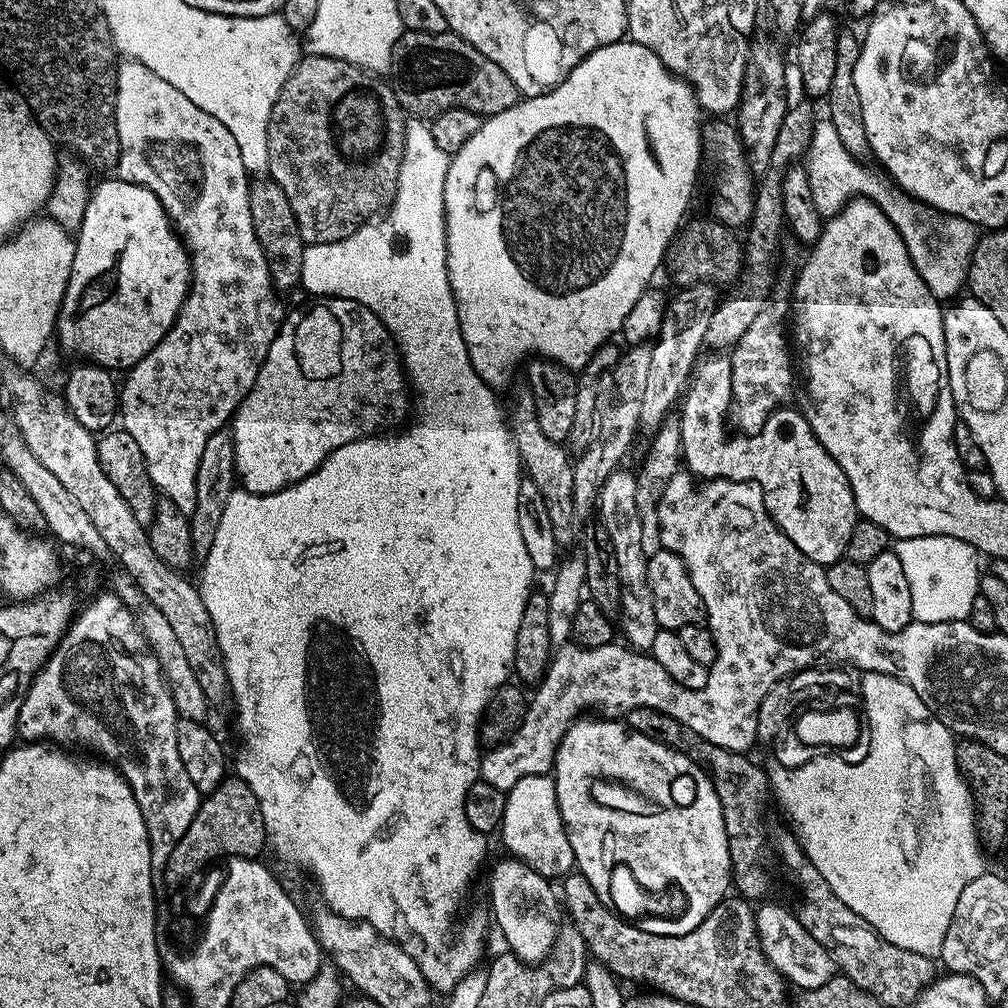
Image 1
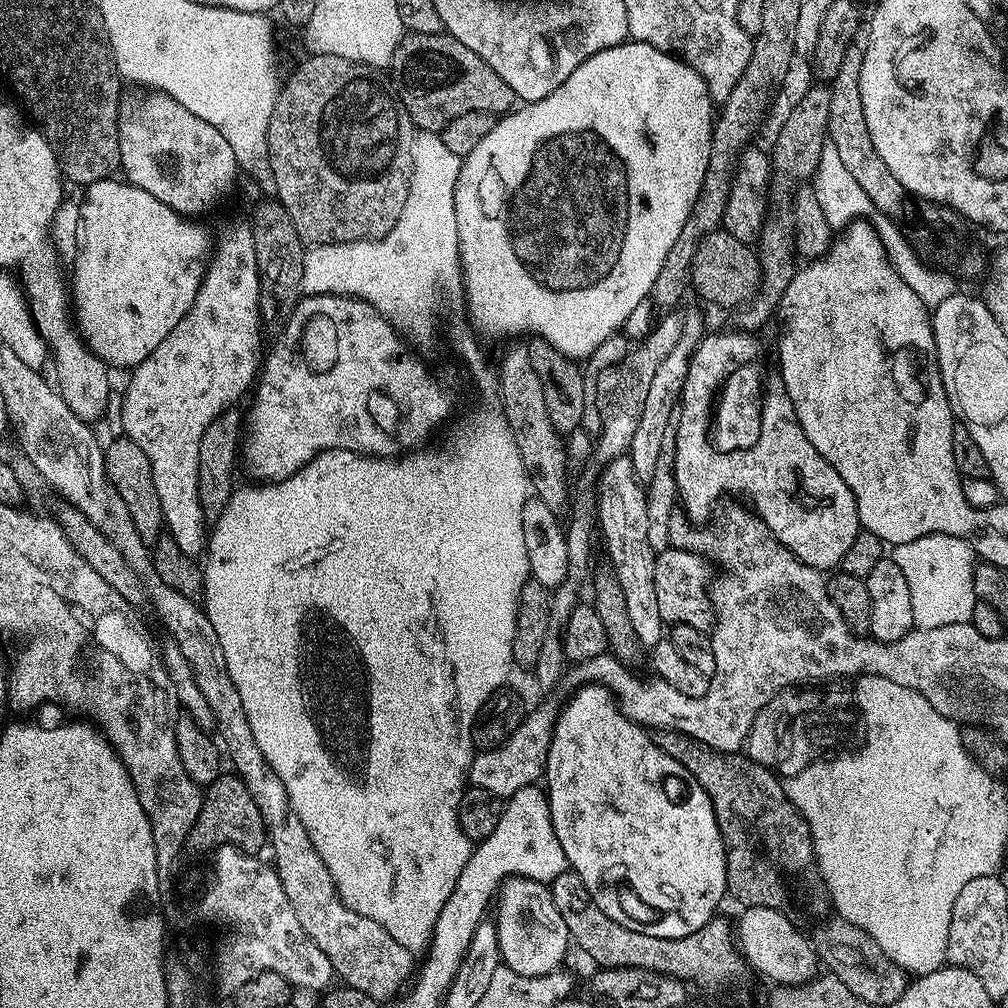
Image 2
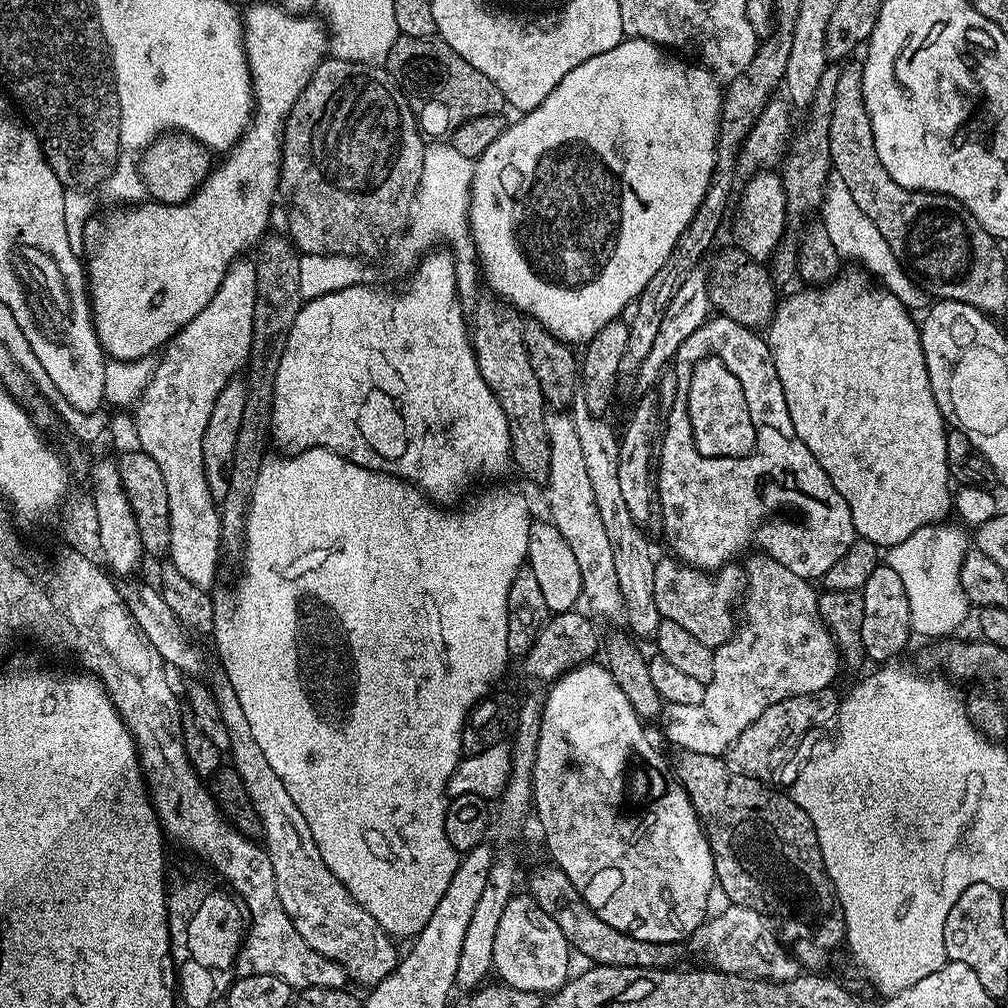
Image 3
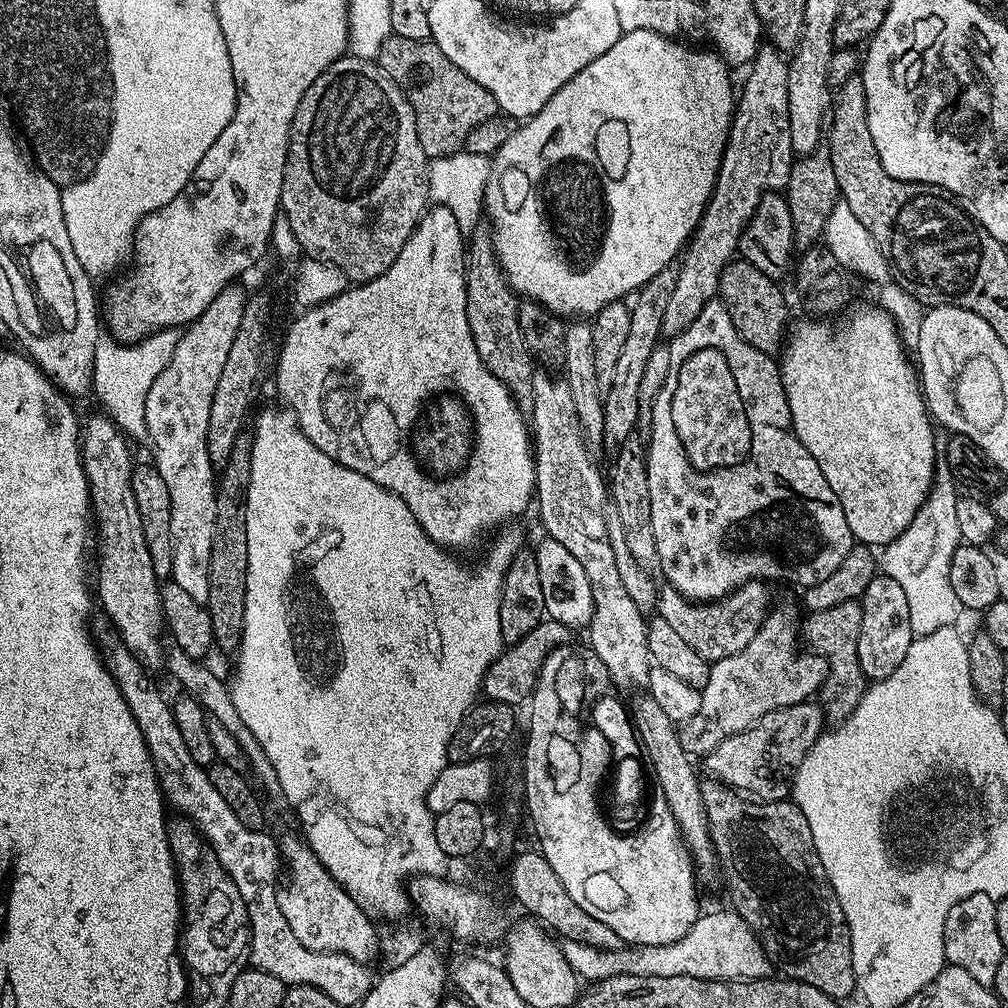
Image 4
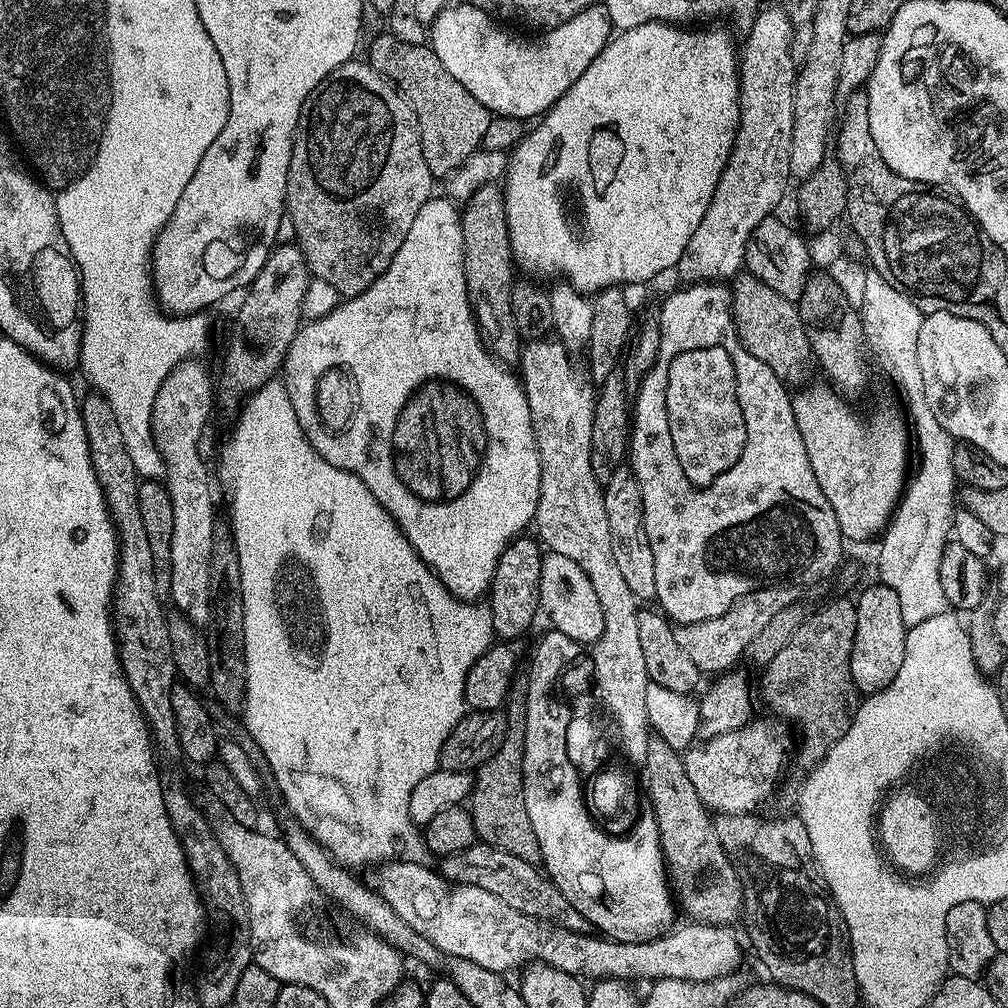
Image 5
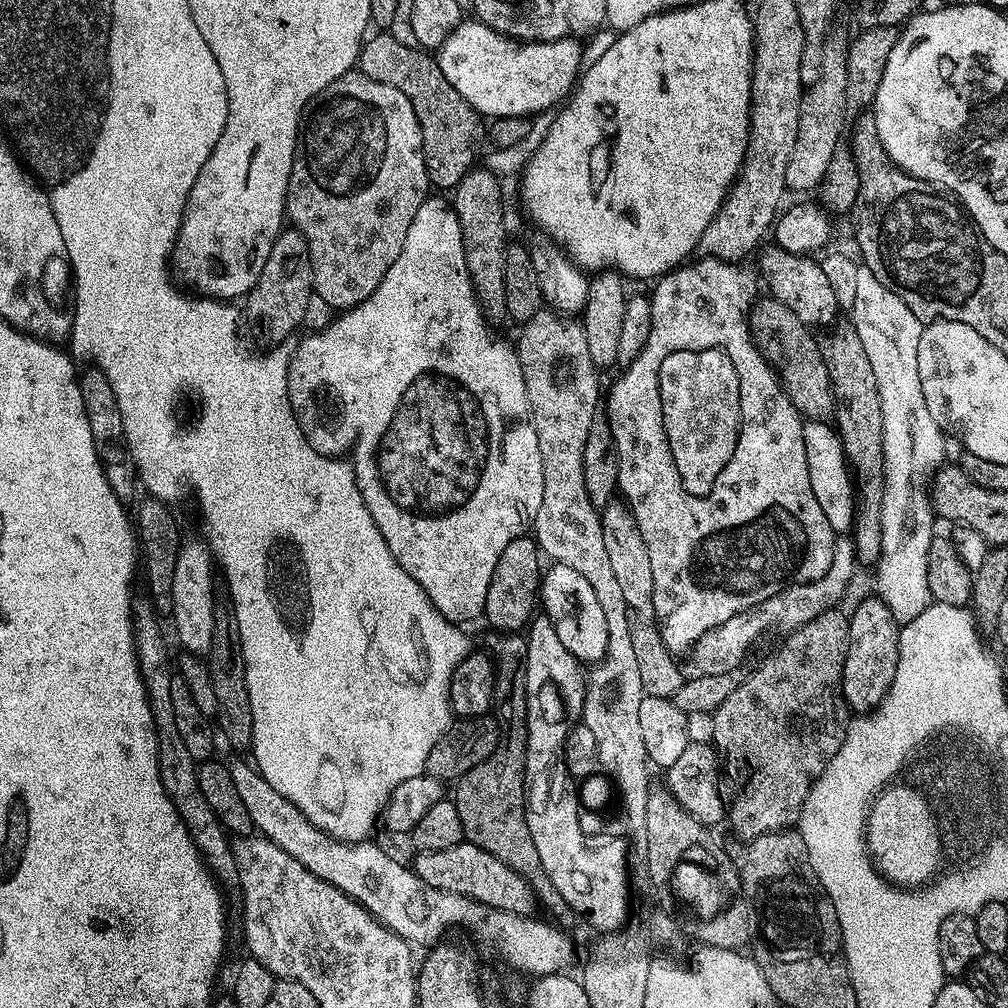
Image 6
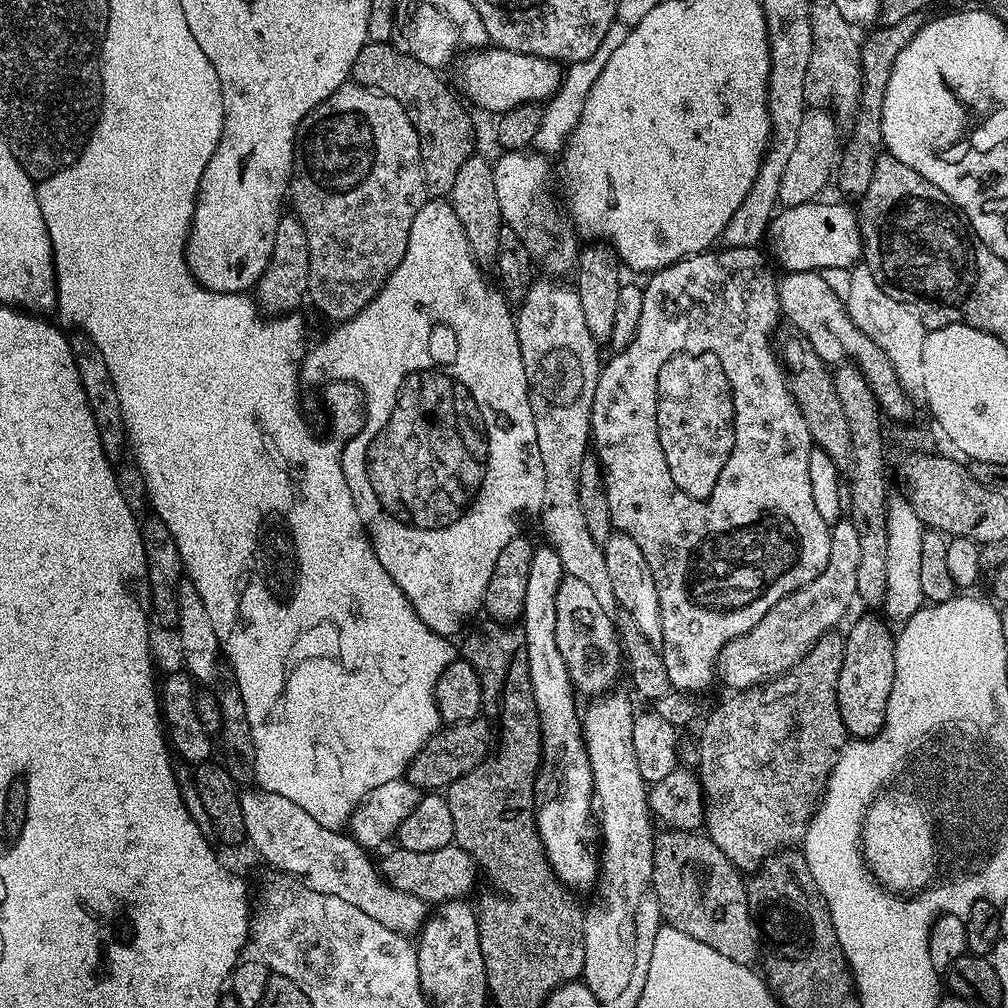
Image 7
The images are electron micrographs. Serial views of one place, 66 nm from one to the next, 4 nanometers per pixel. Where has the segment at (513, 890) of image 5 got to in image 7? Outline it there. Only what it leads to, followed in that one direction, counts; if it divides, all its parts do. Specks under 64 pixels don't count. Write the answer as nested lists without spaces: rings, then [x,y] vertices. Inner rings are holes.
[[[455,842],[442,846],[433,852],[415,852],[397,847],[396,852],[388,852],[378,860],[378,869],[388,884],[406,894],[416,895],[427,902],[443,902],[467,897],[468,891],[476,884],[478,869],[476,864]]]

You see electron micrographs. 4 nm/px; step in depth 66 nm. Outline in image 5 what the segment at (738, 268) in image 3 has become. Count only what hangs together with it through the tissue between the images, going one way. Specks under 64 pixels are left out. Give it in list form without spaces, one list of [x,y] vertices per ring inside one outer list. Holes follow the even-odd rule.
[[[740,274],[735,277],[734,283],[736,285],[731,285],[730,288],[732,320],[736,323],[736,336],[744,349],[754,354],[754,358],[766,362],[766,366],[770,366],[770,370],[778,374],[785,386],[807,385],[813,379],[814,357],[808,329],[804,326],[804,319],[800,317],[799,307],[793,301],[782,298],[778,290],[770,290],[770,286],[766,286],[766,282],[756,276]]]

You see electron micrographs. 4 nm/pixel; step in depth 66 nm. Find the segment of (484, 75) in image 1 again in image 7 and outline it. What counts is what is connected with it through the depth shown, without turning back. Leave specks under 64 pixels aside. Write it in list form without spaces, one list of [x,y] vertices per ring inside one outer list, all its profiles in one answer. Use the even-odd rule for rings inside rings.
[[[369,42],[364,44],[362,50],[358,50],[358,58],[354,58],[352,63],[351,79],[364,88],[372,88],[383,96],[394,98],[404,107],[414,130],[418,134],[422,174],[424,175],[424,184],[428,187],[429,197],[451,197],[454,190],[454,177],[458,175],[459,167],[474,152],[474,148],[472,148],[472,120],[468,117],[467,110],[460,105],[461,97],[459,95],[456,97],[448,89],[447,82],[440,77],[441,73],[437,69],[423,65],[422,62],[418,62],[418,59],[409,55],[407,51],[399,52],[398,49],[392,47],[391,43],[376,44]]]

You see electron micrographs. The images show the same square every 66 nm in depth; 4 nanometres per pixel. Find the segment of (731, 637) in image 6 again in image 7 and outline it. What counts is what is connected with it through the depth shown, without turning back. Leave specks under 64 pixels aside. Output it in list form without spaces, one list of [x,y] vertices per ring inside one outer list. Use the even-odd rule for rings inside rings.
[[[848,518],[835,521],[831,525],[831,529],[830,558],[826,562],[826,570],[822,570],[822,574],[818,574],[818,578],[814,578],[814,582],[794,590],[786,598],[779,600],[749,632],[726,642],[726,646],[720,652],[720,657],[716,659],[716,671],[719,679],[721,681],[724,679],[728,690],[754,688],[761,682],[767,682],[779,676],[781,672],[788,671],[811,650],[818,638],[837,627],[836,623],[847,614],[852,600],[854,604],[857,599],[856,587],[858,586],[858,530],[854,530],[851,519]]]

